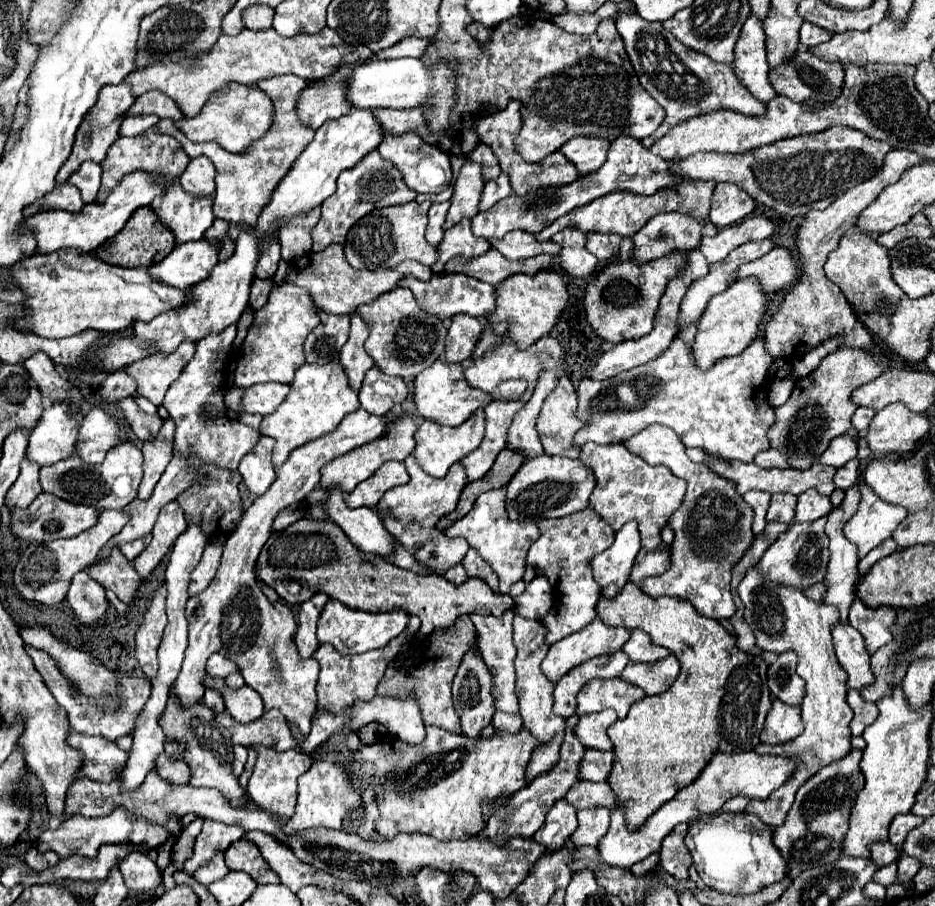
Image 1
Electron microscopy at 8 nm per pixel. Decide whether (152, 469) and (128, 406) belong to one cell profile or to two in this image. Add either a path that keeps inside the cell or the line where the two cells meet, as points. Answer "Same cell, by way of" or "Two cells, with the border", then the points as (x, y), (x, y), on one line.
Two cells, with the border (139, 443), (153, 441), (158, 436), (160, 429), (162, 429), (163, 420)

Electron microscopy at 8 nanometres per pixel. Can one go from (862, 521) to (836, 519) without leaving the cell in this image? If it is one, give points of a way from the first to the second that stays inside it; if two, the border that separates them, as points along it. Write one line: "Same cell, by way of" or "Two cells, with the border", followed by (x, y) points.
Two cells, with the border (859, 559), (858, 548), (846, 539), (843, 528), (858, 510), (858, 505), (861, 501), (861, 483)

